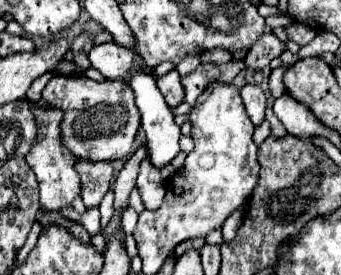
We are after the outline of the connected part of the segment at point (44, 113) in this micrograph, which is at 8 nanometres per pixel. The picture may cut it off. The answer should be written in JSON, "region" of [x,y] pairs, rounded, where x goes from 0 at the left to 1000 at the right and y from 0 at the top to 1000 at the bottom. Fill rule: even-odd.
{"region":[[[91,371],[91,393],[103,407],[103,436],[109,436],[114,473],[109,473],[103,524],[79,553],[79,589],[85,589],[85,604],[103,625],[109,662],[114,662],[120,771],[179,771],[185,756],[208,749],[226,713],[238,713],[238,662],[232,662],[232,640],[226,640],[226,625],[214,611],[220,567],[208,567],[208,553],[173,509],[179,407],[144,393],[132,371],[120,371],[114,385]]]}

